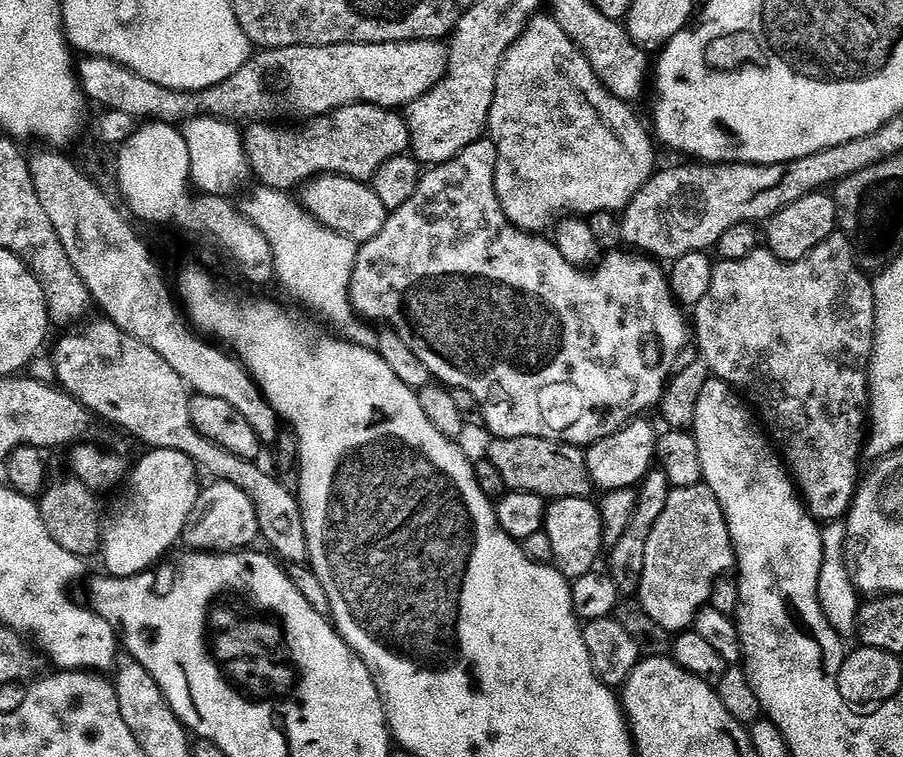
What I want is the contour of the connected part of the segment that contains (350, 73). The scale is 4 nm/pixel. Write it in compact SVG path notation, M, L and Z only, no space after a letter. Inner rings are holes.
M331 44L330 46L290 46L289 48L274 48L271 50L260 50L255 53L241 69L238 70L230 78L226 78L220 85L216 85L210 89L202 89L201 92L179 92L176 89L167 89L166 86L159 85L157 82L152 82L148 78L144 78L142 74L138 74L134 69L128 68L124 64L120 64L116 60L108 59L104 56L85 55L84 61L79 61L78 64L78 79L81 89L89 101L92 100L96 104L102 104L103 109L112 109L114 111L122 111L125 114L130 114L141 121L166 121L166 122L184 122L191 117L201 114L214 115L216 117L239 118L238 116L260 116L268 108L268 99L272 96L272 91L275 90L276 84L280 89L277 90L276 96L282 103L292 103L294 107L301 108L304 112L310 112L314 118L319 118L328 115L329 112L345 108L346 106L354 106L355 104L376 104L380 108L390 108L393 110L404 110L404 107L415 105L417 100L436 87L436 76L440 76L440 68L432 68L432 60L428 60L428 56L420 56L420 52L416 52L416 48L381 48L379 44Z

